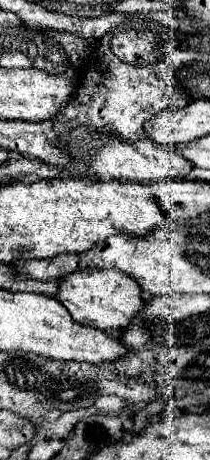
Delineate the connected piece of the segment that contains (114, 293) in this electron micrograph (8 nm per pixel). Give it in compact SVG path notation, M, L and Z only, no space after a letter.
M78 269L58 279L56 299L70 311L72 319L80 325L88 325L102 331L124 329L130 319L142 309L144 299L138 283L122 271L108 269Z

